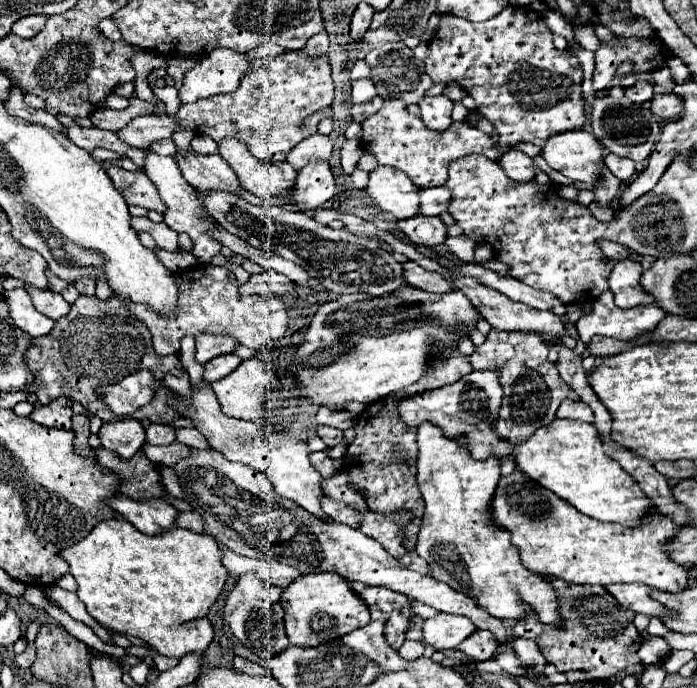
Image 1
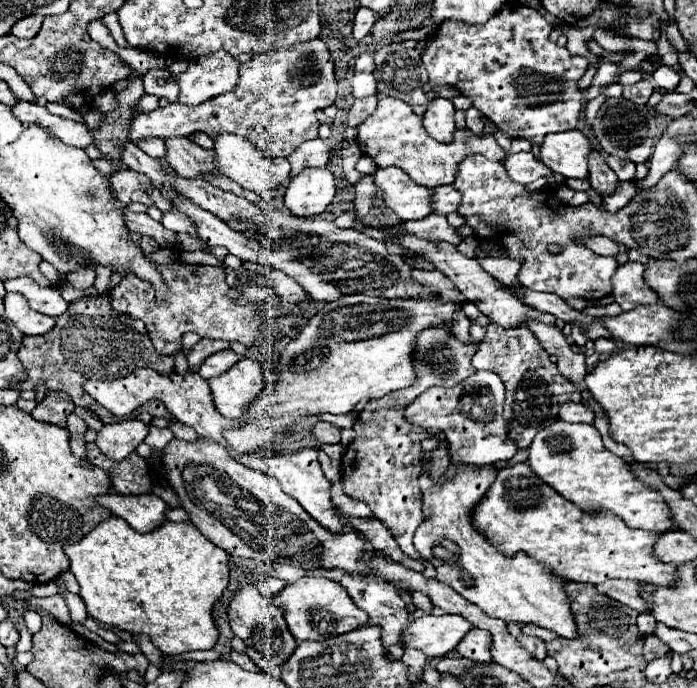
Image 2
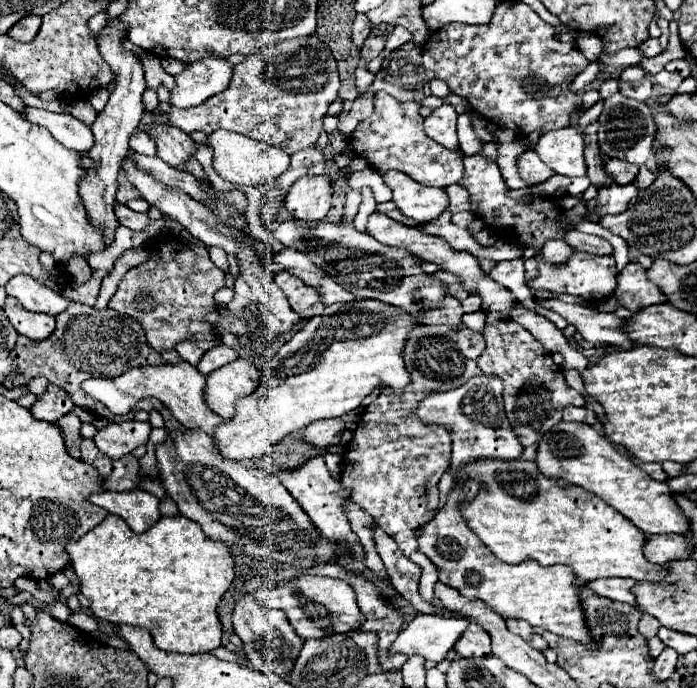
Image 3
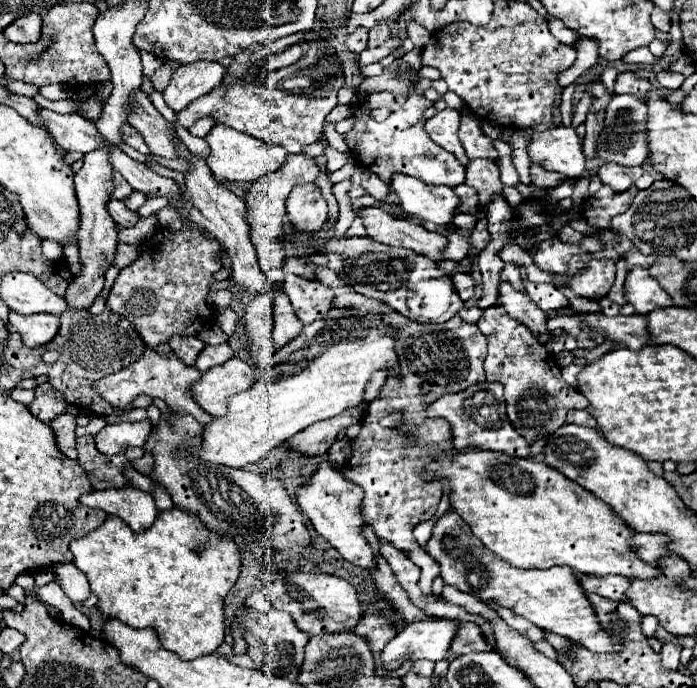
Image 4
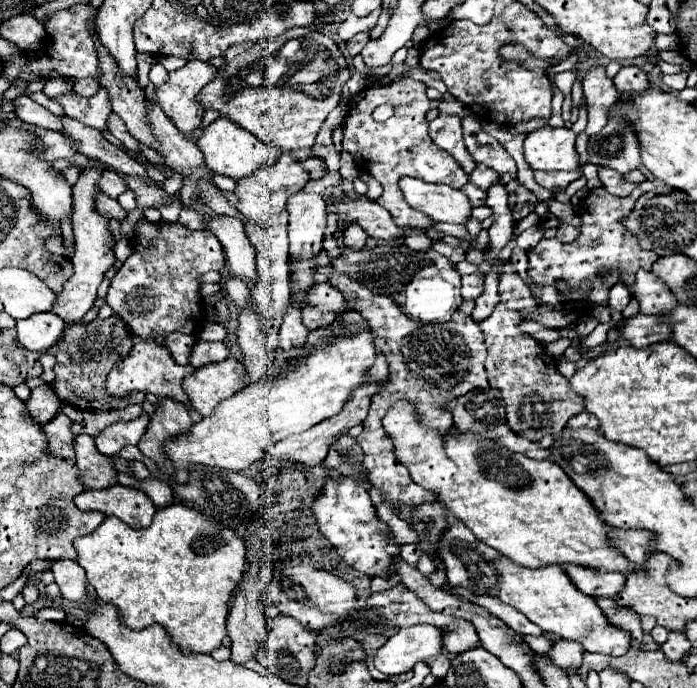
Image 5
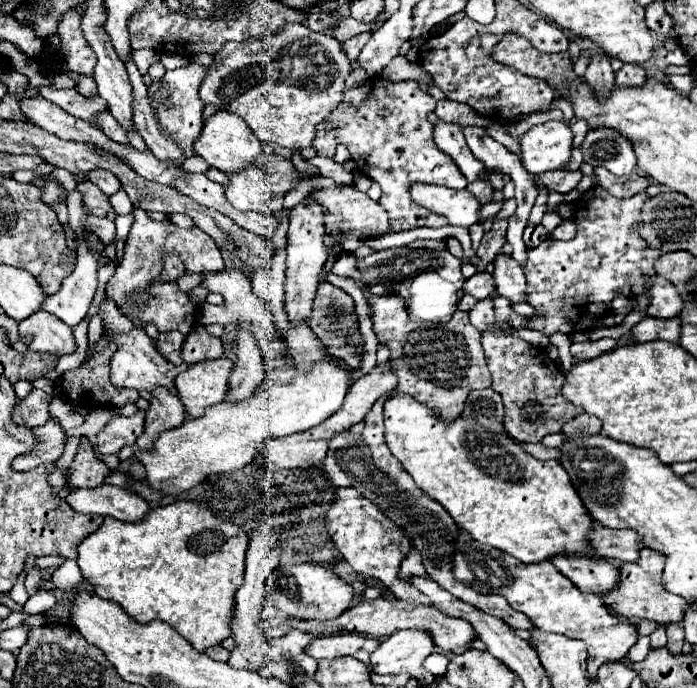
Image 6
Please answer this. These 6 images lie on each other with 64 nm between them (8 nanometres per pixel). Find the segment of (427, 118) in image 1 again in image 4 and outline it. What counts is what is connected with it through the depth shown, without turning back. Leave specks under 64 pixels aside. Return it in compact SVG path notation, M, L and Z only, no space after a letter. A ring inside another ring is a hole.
M444 108L436 112L436 116L426 120L426 132L438 146L452 152L466 166L468 158L458 140L458 124L460 124L460 112L452 108Z

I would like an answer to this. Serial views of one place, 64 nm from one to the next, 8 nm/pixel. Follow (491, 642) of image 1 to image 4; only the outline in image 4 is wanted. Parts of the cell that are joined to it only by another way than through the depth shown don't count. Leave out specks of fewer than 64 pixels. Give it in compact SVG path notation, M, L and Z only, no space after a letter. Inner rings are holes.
M460 622L460 632L456 632L456 640L450 648L454 654L470 654L470 652L490 652L490 644L482 634L480 626L474 622Z

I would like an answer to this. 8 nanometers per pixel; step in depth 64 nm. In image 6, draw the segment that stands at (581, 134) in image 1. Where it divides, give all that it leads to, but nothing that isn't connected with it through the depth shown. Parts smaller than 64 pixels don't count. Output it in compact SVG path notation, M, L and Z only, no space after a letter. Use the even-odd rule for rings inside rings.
M546 122L530 128L522 138L522 164L532 174L564 170L572 158L572 132L564 122Z

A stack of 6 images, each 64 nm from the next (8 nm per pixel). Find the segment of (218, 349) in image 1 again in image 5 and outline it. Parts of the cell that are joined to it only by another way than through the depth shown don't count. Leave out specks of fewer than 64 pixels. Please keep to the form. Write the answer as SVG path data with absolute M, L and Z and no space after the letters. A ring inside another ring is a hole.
M172 332L166 336L166 348L172 352L172 356L178 364L190 362L190 354L192 354L194 346L196 346L196 338L192 334Z

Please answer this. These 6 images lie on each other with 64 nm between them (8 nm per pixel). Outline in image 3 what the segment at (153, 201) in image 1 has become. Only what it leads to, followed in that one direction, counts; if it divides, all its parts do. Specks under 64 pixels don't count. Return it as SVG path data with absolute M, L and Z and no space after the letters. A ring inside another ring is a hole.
M120 170L120 176L118 176L118 192L116 192L116 200L120 204L126 204L130 200L138 200L140 198L140 192L128 182L126 178L126 172Z

